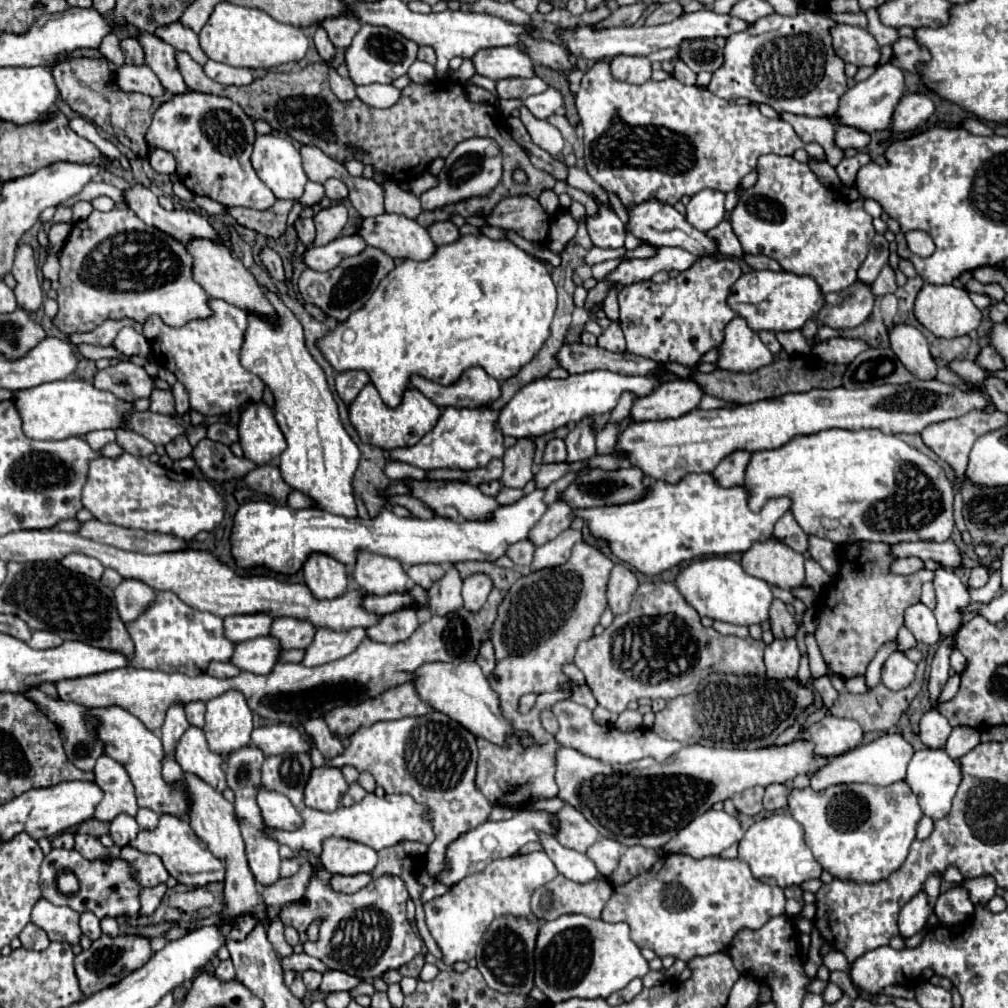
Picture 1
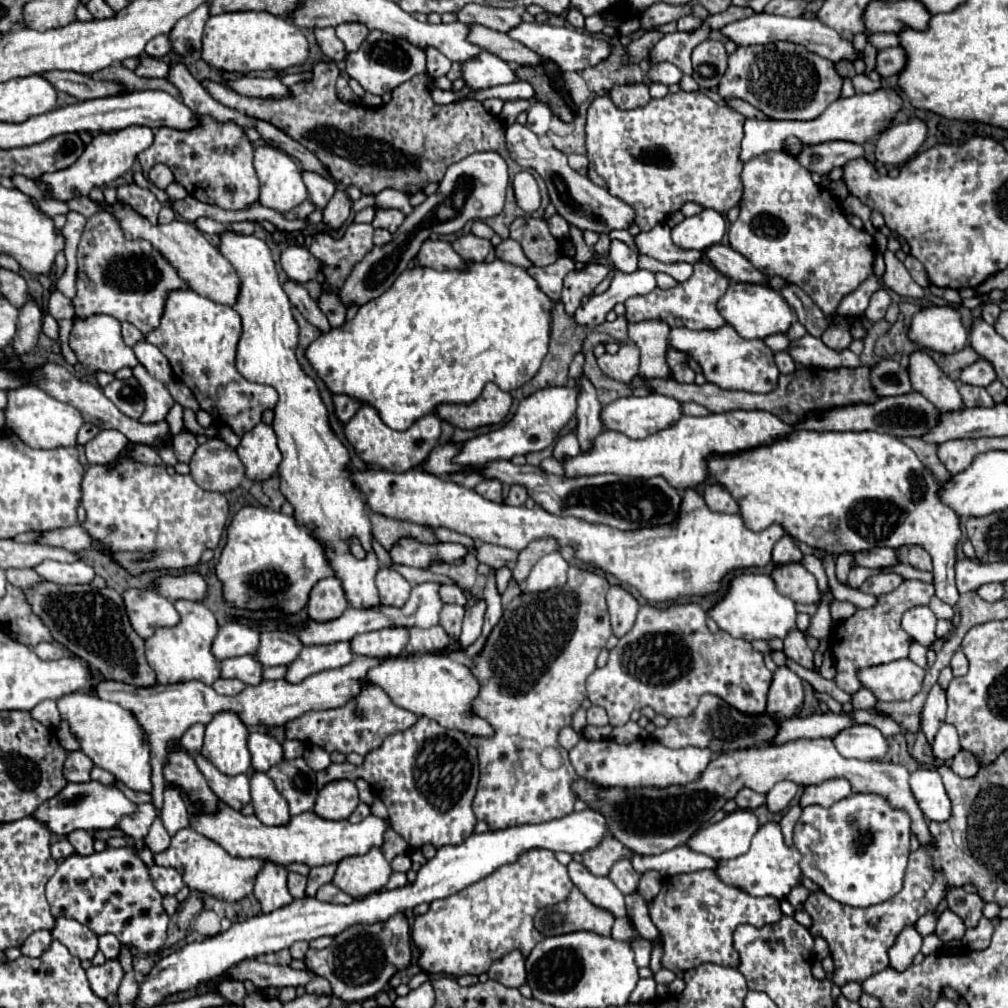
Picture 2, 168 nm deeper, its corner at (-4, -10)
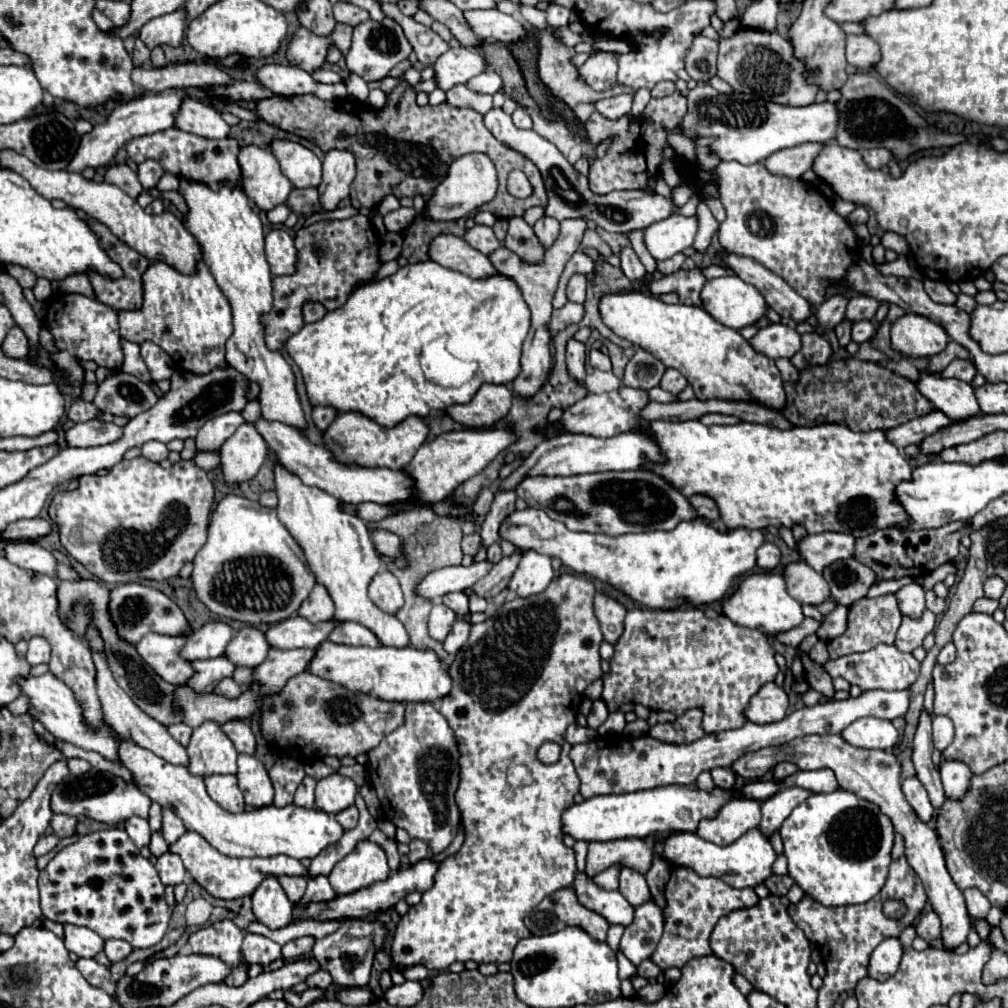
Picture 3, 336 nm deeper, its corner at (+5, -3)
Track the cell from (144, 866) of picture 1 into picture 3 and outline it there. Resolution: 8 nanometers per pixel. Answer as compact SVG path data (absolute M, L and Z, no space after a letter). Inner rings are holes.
M164 853L162 857L158 857L156 869L160 873L160 879L164 885L178 885L186 879L186 869L182 859L176 853Z

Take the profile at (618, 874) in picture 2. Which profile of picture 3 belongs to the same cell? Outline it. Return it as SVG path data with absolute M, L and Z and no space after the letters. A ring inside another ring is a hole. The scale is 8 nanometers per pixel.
M622 869L620 871L620 893L628 899L628 903L632 903L634 907L644 905L646 901L650 901L650 889L648 883L644 879L642 873L632 871L632 869Z

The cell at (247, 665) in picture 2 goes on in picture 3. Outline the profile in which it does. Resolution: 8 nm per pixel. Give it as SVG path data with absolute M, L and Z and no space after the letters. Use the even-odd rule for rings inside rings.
M216 657L206 661L192 661L192 669L196 671L196 675L192 675L186 685L196 693L212 693L220 679L232 675L234 665L226 657Z

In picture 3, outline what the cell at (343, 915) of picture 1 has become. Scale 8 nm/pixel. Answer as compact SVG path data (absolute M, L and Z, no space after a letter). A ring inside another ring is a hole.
M348 919L336 933L326 935L324 939L318 939L312 957L324 967L336 985L340 987L366 987L370 981L370 969L372 969L372 957L376 951L382 949L386 937L386 927L378 921L368 919Z

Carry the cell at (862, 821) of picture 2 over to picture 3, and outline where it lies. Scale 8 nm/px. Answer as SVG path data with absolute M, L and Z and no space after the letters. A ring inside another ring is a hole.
M850 791L810 795L782 823L780 835L788 859L788 875L826 907L870 901L886 883L894 841L892 821L870 801Z

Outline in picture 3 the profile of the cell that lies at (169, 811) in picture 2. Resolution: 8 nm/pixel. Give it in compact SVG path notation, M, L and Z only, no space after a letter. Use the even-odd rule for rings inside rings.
M162 809L162 815L164 815L164 819L162 819L162 835L164 835L166 843L172 845L186 833L186 827L184 827L182 819L176 817L176 813L172 809Z

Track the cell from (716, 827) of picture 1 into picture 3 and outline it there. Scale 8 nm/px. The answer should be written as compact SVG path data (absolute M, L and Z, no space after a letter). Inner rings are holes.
M734 799L720 809L718 817L704 819L696 833L714 845L730 845L748 829L758 827L760 817L762 813L758 801Z

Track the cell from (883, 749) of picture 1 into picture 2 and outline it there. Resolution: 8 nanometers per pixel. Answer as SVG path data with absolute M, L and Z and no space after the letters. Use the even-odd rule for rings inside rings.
M831 778L831 780L825 780L821 784L807 786L803 796L801 796L801 806L819 804L819 806L827 808L833 802L847 798L849 794L851 794L851 786L849 786L849 782L845 782L845 778Z

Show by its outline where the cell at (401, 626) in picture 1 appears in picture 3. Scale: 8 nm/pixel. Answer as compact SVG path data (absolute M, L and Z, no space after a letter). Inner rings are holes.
M338 623L332 629L332 633L328 635L328 639L332 643L340 643L340 645L366 645L366 647L380 645L376 635L360 623Z

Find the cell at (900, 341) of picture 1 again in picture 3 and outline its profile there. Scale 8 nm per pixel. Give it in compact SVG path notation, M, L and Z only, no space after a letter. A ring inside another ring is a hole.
M920 373L920 381L916 385L920 393L950 419L968 419L982 413L970 383L958 379L938 379L938 375Z

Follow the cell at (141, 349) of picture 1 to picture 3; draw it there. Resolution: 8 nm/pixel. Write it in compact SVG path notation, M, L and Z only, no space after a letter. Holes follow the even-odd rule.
M144 341L140 345L140 349L142 349L142 359L146 361L154 381L162 381L162 379L170 379L172 377L174 363L172 363L172 357L162 347L158 347L152 341Z

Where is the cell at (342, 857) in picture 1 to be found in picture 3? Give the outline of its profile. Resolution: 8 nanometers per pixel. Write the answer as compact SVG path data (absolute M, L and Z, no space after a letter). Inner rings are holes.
M360 841L356 849L340 863L336 863L332 873L328 875L330 885L338 895L350 895L388 877L390 867L386 861L386 853L372 841Z

